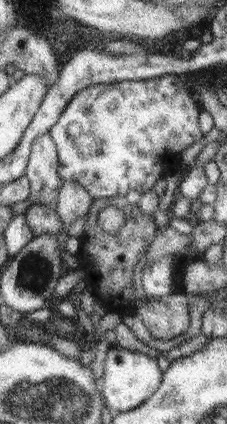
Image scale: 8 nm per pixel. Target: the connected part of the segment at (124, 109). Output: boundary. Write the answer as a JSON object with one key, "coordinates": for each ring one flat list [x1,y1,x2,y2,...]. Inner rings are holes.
{"coordinates":[[163,75,88,86,68,102,59,121,49,131,57,147,60,177,63,181,79,183,93,200,125,196,130,189,150,191,170,171,168,166,180,165,180,153,202,139,199,114,200,107,184,87,181,76]]}

